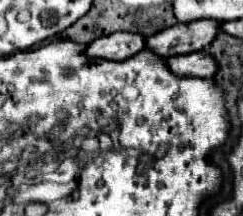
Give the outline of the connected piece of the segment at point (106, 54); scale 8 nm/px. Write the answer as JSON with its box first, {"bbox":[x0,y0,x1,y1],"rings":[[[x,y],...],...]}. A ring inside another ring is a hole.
{"bbox":[88,32,146,60],"rings":[[[114,32],[110,36],[102,36],[88,44],[88,54],[94,58],[108,58],[108,60],[124,60],[132,54],[138,54],[146,48],[146,36],[136,32]]]}

